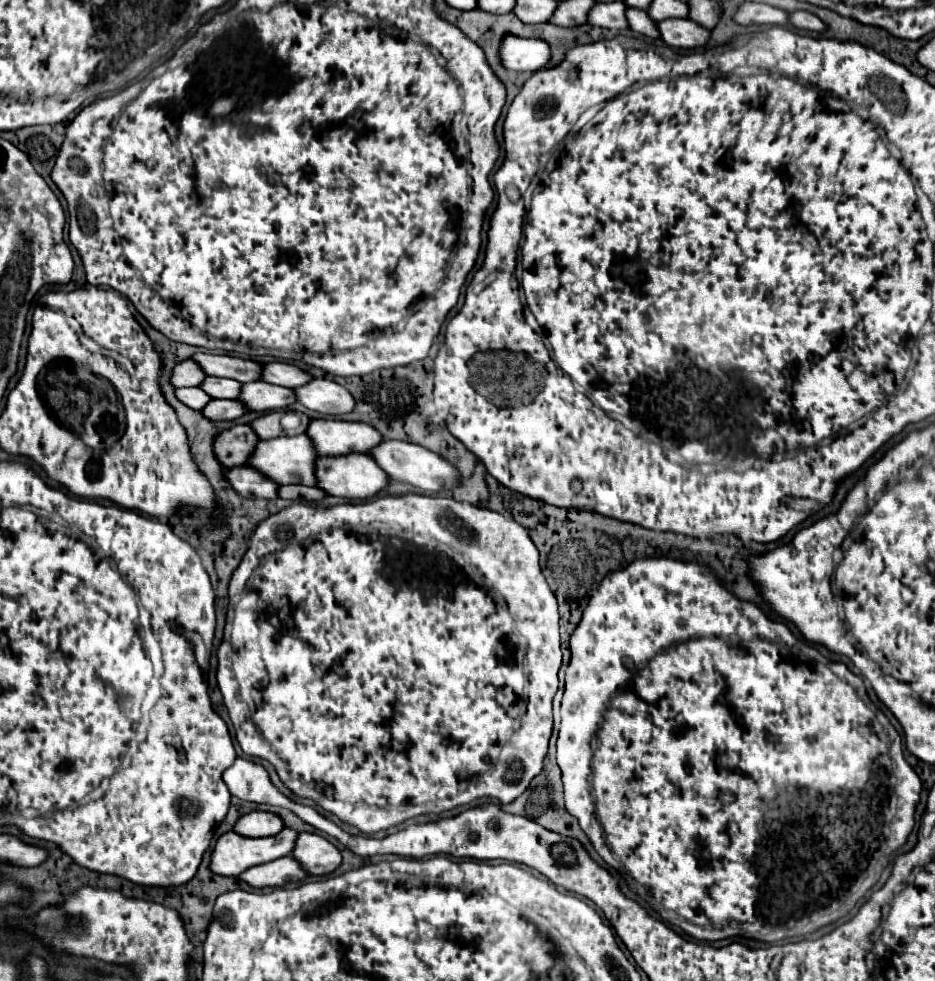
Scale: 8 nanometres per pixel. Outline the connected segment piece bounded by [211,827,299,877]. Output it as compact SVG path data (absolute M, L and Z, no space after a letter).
M285 827L281 833L271 835L271 837L243 837L235 831L229 831L225 835L219 837L215 849L213 849L213 857L211 857L211 869L217 875L231 875L231 877L239 877L243 871L247 871L249 867L267 863L267 861L275 861L279 857L291 855L295 849L295 839L297 839L297 831Z

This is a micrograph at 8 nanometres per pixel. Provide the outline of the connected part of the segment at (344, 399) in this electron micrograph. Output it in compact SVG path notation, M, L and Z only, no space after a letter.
M313 379L311 383L295 389L299 401L317 413L345 415L355 409L355 397L339 383L331 379Z

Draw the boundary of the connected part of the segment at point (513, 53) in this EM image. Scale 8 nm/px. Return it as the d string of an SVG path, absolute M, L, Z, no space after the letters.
M509 35L503 39L501 59L509 71L539 71L551 61L551 47L543 39L521 39Z

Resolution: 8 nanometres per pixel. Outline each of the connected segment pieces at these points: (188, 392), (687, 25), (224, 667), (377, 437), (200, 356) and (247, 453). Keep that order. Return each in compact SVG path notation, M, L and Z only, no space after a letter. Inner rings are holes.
M191 387L191 389L177 389L175 391L179 401L183 401L187 407L193 407L193 409L203 409L211 397L201 389L201 387Z
M665 19L665 21L659 21L659 31L661 31L661 39L669 47L679 47L679 49L703 47L711 37L709 29L701 27L699 23L695 23L691 19Z
M407 493L407 495L401 495L401 497L377 496L375 499L366 500L366 502L345 503L337 505L337 507L331 507L331 509L315 509L315 507L307 507L307 505L297 503L297 505L291 505L291 507L271 515L263 523L259 523L259 527L255 529L255 533L251 537L251 547L247 549L241 565L237 567L237 571L231 577L229 597L237 599L233 631L231 631L231 637L229 637L229 647L231 649L221 651L225 657L219 657L217 683L219 683L219 689L223 693L223 701L225 701L225 707L229 711L229 717L235 725L237 741L239 741L243 753L249 755L249 757L267 759L269 763L275 765L279 777L283 779L283 783L291 791L295 791L299 797L315 799L317 803L321 803L323 809L333 811L339 819L359 827L363 833L375 833L375 831L387 829L395 823L401 823L401 821L405 821L409 817L415 817L415 815L421 815L421 813L441 813L441 811L447 811L447 809L455 809L455 807L467 805L467 803L471 803L479 797L495 797L501 803L509 803L515 797L519 797L529 787L529 781L541 771L543 759L547 755L551 729L553 729L553 705L551 703L553 703L553 695L559 687L559 679L557 679L557 671L561 667L559 613L557 613L557 599L555 599L553 591L549 589L549 585L547 585L547 581L541 573L541 567L539 567L539 551L533 545L527 531L519 523L509 521L495 511L473 507L469 503L459 503L459 501L447 499L447 497L427 497L427 495L417 495L417 493ZM461 793L467 793L467 799L463 799L463 801L457 799Z
M313 419L307 435L313 439L319 455L369 453L383 443L383 435L375 427L357 421Z
M197 353L193 359L207 371L207 375L229 377L241 383L257 381L263 375L263 365L251 359L241 359L233 355L213 355L213 353Z
M235 425L215 439L215 455L227 469L241 467L249 463L257 443L259 435L249 425Z

